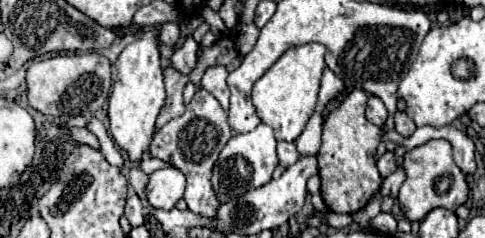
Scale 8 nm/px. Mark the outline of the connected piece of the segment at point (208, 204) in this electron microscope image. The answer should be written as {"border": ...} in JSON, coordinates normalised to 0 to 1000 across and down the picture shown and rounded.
{"border":[[[408,374],[396,424],[384,441],[384,475],[346,508],[313,584],[309,601],[309,660],[334,668],[367,702],[384,735],[384,811],[379,845],[396,895],[437,912],[449,870],[449,828],[437,786],[437,702],[458,634],[458,618],[478,576],[470,483],[454,450],[454,433],[421,374]]]}

